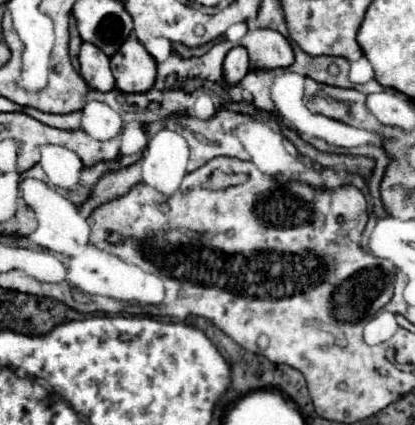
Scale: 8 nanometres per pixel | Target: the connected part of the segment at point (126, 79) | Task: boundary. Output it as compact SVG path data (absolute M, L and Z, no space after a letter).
M138 39L124 41L122 49L110 59L116 87L122 93L146 93L156 83L156 61Z

